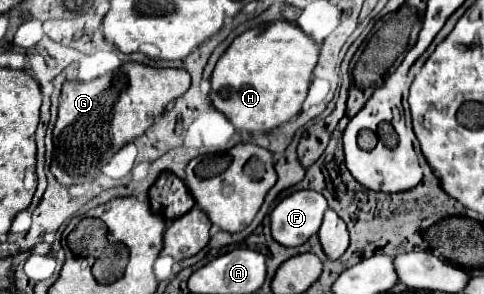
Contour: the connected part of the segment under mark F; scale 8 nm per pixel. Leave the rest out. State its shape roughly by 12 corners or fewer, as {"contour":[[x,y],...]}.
{"contour":[[294,191],[270,215],[284,247],[318,233],[328,203]]}

